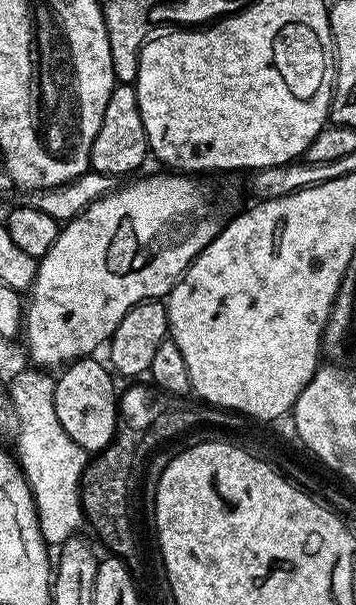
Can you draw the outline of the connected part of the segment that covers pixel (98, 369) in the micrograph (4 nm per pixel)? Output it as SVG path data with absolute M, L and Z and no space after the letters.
M97 357L80 358L69 363L57 375L54 383L54 399L56 400L56 417L60 424L80 448L87 452L103 450L112 440L118 423L119 391L114 391L115 375L108 369L105 361L97 362Z

